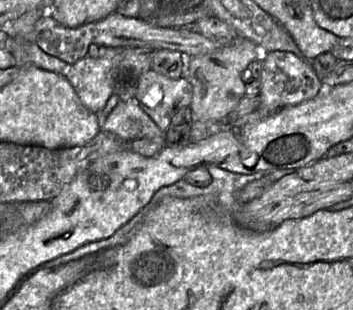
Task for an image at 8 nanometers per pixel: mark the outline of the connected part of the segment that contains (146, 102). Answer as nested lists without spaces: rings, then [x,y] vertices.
[[[151,68],[141,78],[135,99],[157,126],[166,132],[175,109],[190,107],[192,93],[187,77],[171,79]]]

